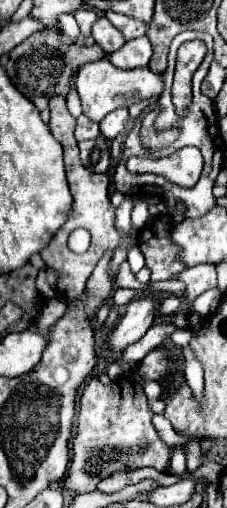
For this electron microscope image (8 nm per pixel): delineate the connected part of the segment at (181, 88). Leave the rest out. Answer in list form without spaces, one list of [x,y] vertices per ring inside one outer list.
[[[202,41],[184,43],[177,51],[176,66],[172,85],[172,101],[178,115],[184,115],[191,103],[191,80],[194,71],[206,55],[206,45]]]

